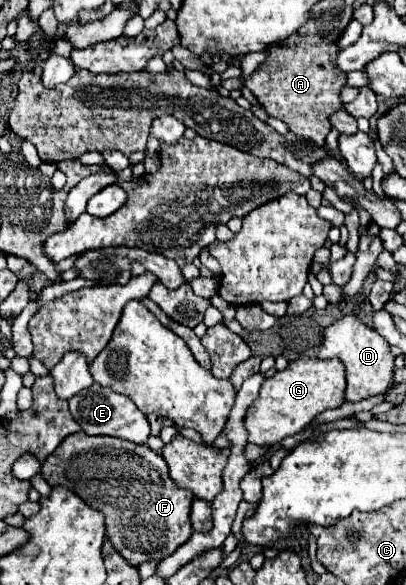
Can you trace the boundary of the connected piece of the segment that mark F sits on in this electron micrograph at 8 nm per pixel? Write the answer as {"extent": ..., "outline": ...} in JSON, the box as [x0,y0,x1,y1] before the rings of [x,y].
{"extent":[40,431,194,567],"outline":[[[80,431],[68,435],[68,439],[56,447],[40,473],[48,485],[64,485],[90,507],[104,513],[106,537],[132,567],[166,559],[192,535],[190,507],[194,495],[170,479],[166,461],[148,445],[104,435],[92,437]]]}

